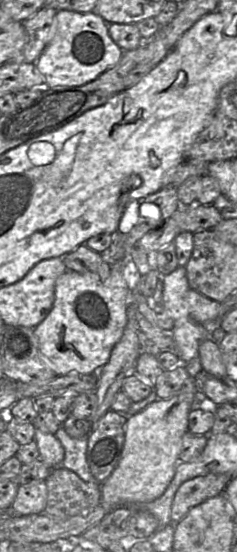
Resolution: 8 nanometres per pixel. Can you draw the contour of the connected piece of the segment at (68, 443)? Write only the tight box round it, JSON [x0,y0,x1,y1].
[54,426,97,483]

